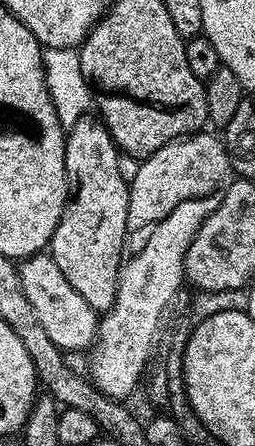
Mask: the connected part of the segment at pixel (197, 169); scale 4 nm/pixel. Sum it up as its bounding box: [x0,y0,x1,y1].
[128,131,233,230]

